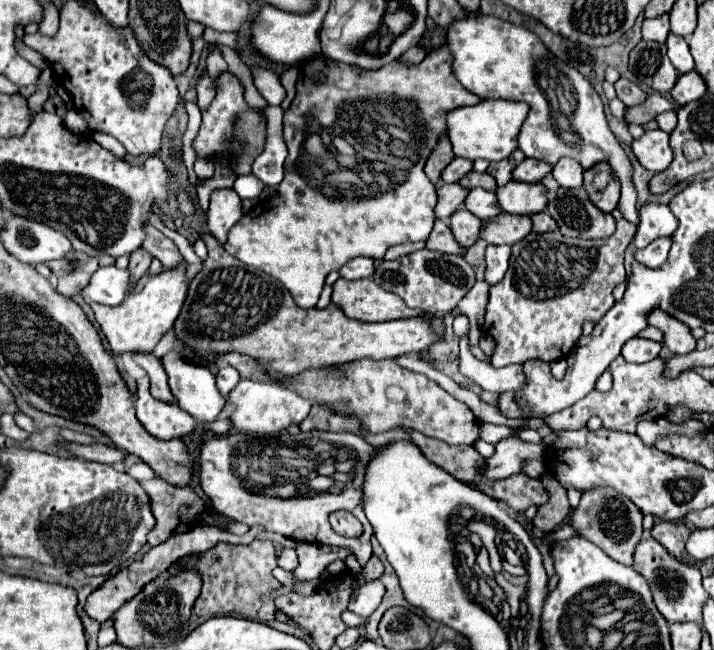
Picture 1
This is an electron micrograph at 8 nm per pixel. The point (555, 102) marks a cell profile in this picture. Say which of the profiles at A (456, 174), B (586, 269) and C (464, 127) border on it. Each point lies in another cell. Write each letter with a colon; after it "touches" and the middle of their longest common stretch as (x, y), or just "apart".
A: apart
B: touches (629, 222)
C: touches (524, 118)

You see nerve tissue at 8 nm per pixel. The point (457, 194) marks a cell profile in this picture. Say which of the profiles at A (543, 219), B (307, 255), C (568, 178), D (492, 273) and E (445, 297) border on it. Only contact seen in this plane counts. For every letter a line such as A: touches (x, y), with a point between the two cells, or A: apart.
A: apart
B: touches (436, 202)
C: apart
D: apart
E: apart

